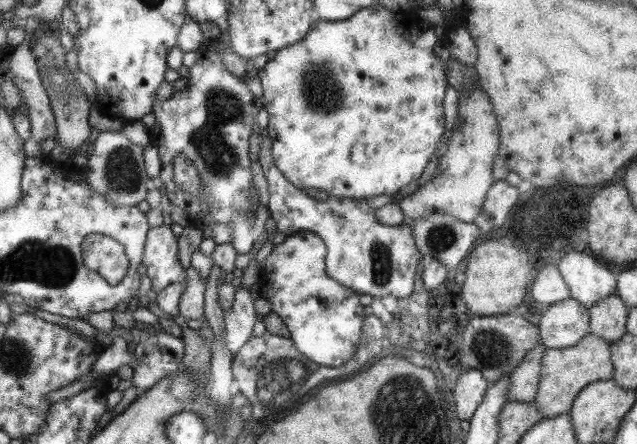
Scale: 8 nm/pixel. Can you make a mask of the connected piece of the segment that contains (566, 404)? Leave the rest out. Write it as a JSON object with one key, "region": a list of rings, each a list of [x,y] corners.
{"region":[[[585,334],[569,348],[545,349],[541,357],[538,390],[532,402],[543,418],[559,417],[572,409],[573,401],[585,386],[596,381],[609,381],[614,372],[611,346],[603,338]]]}

